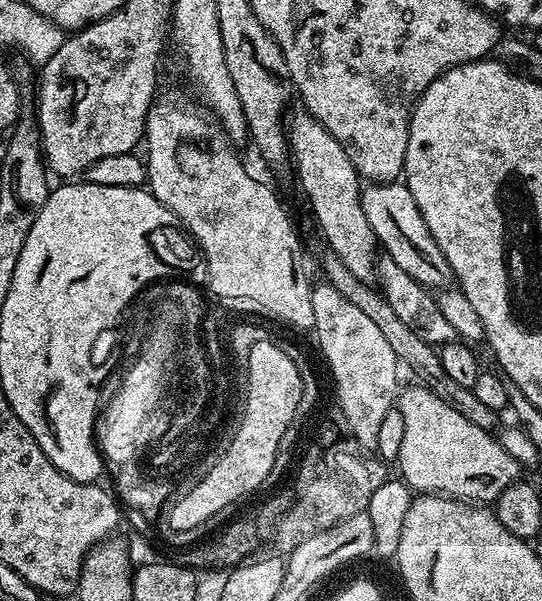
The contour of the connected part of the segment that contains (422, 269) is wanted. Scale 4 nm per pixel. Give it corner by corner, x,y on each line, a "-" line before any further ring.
398,181
370,183
361,190
361,199
362,211
366,211
379,248
394,259
406,275
432,291
447,289
453,284
450,263
446,255
442,255
438,243
434,243
434,235
430,235
430,227
426,227
426,219
422,219
422,211
418,211
418,203
407,185

